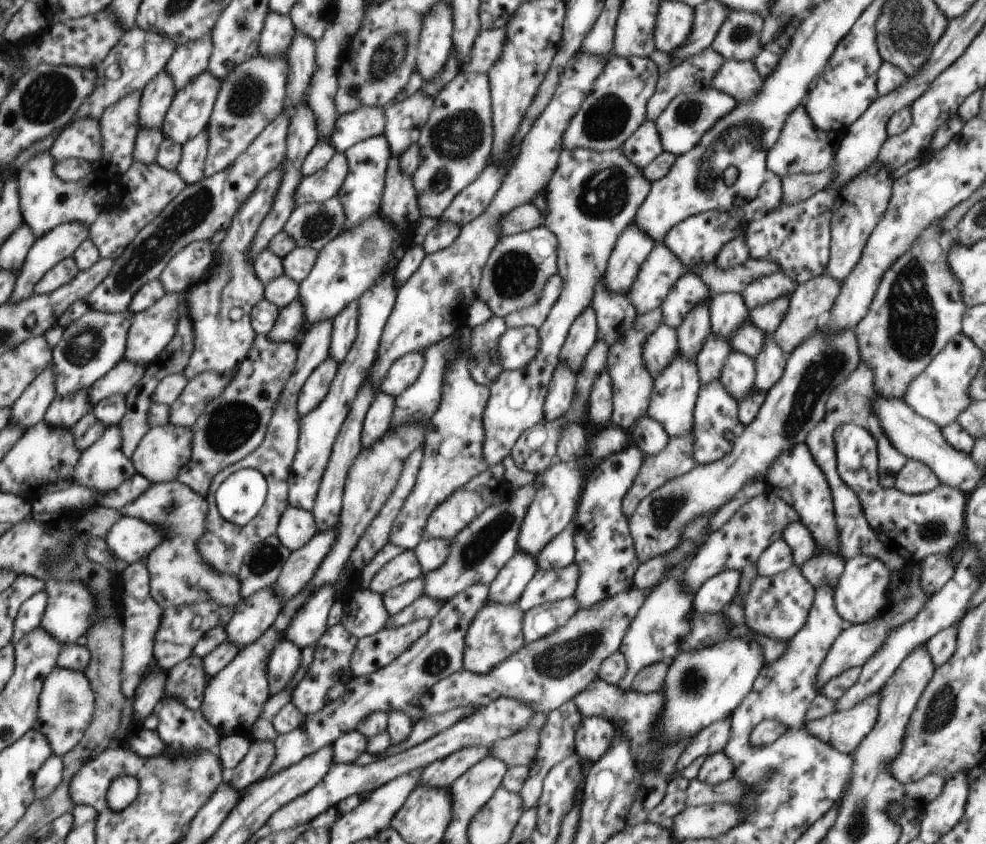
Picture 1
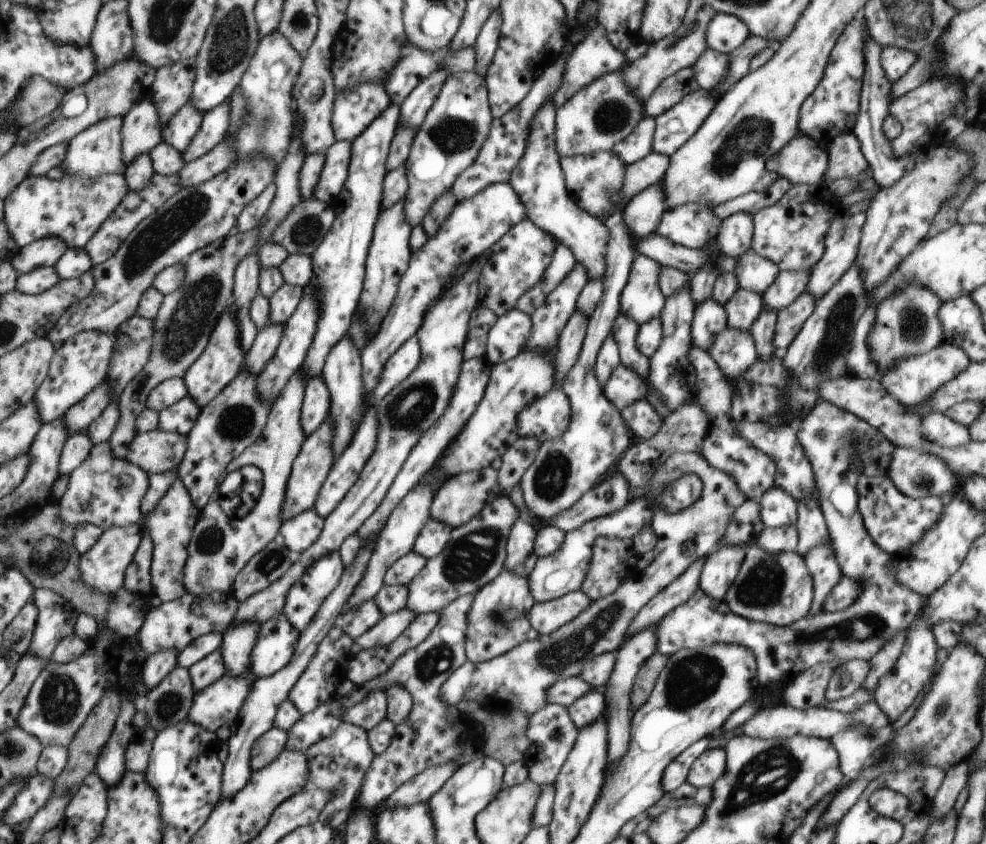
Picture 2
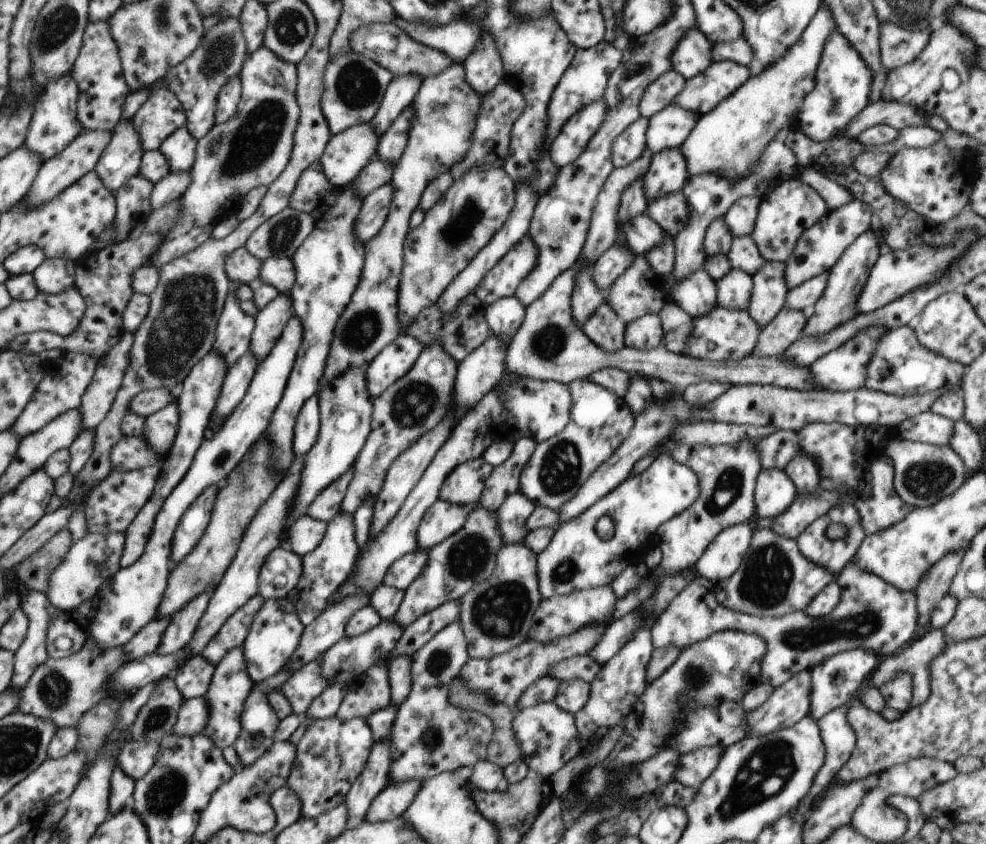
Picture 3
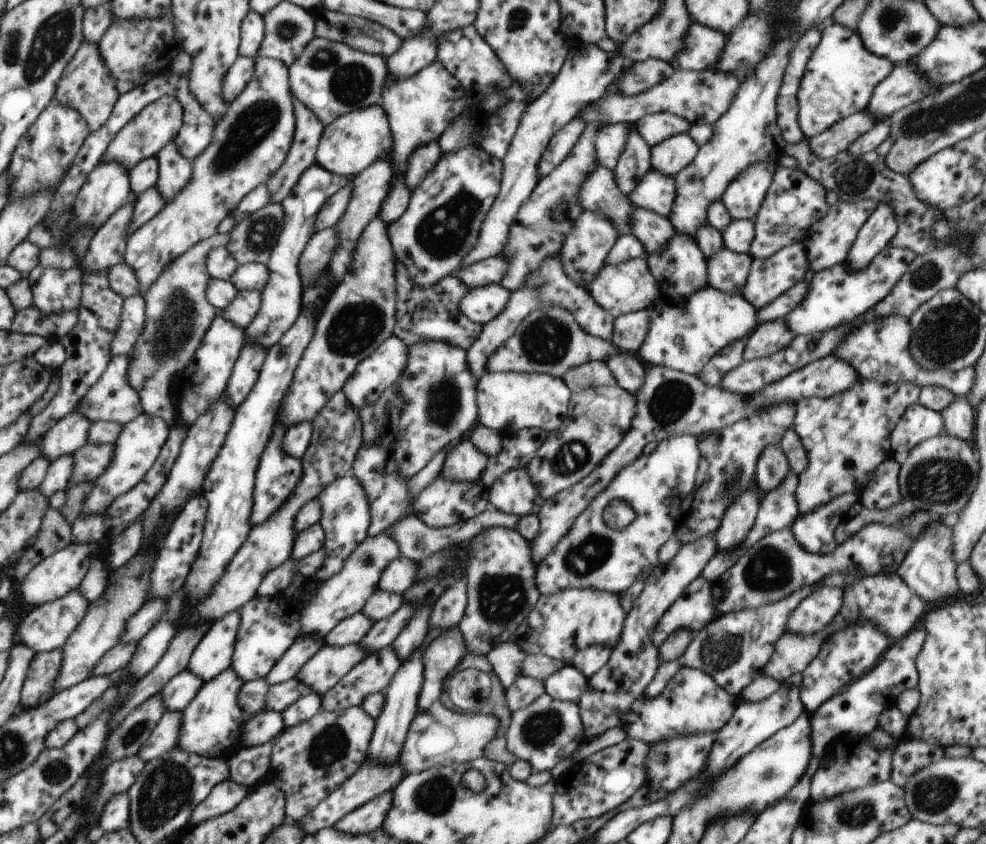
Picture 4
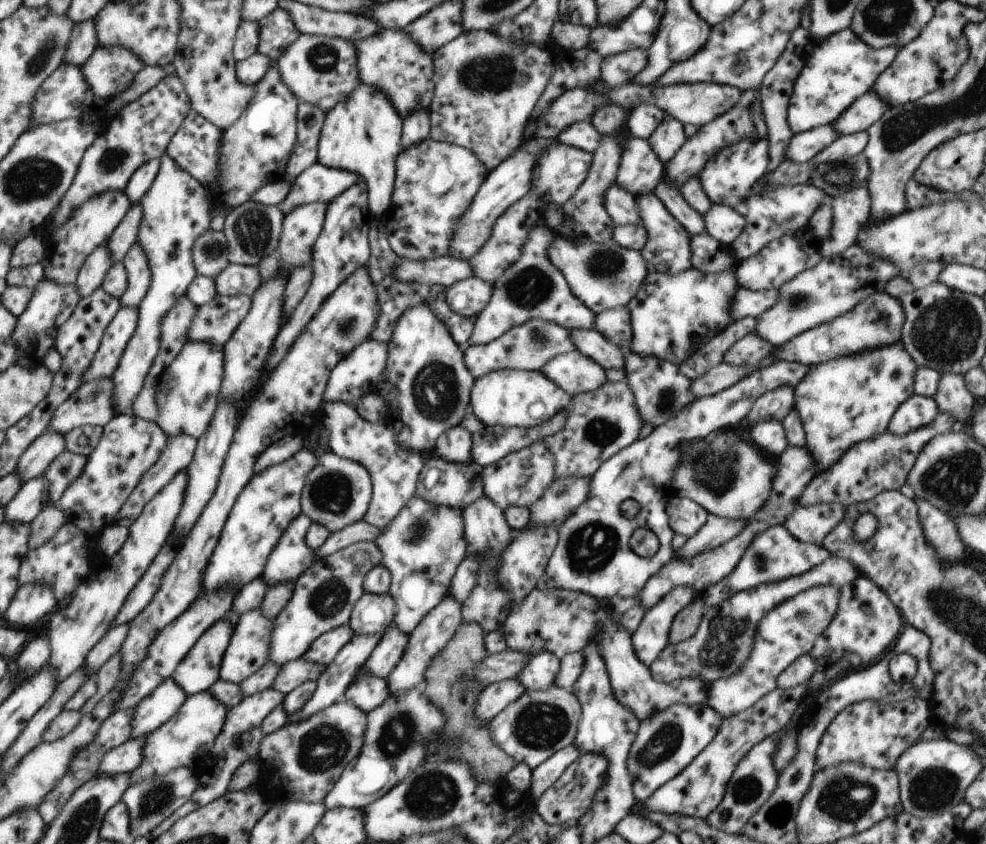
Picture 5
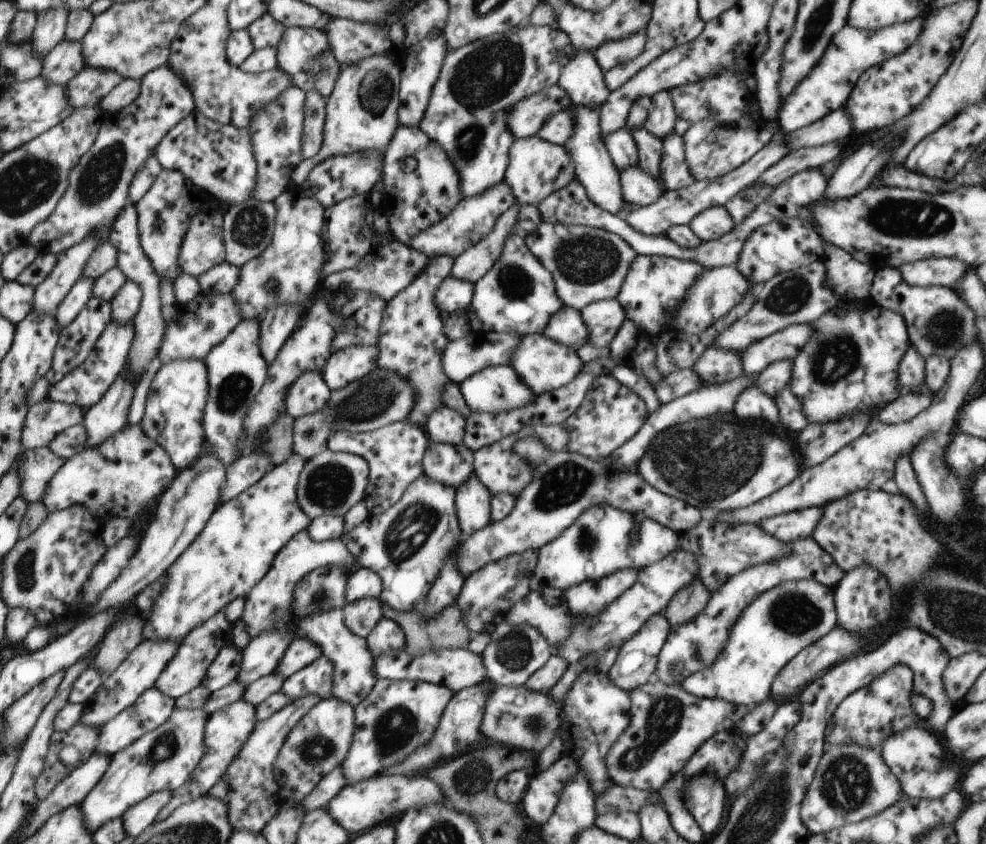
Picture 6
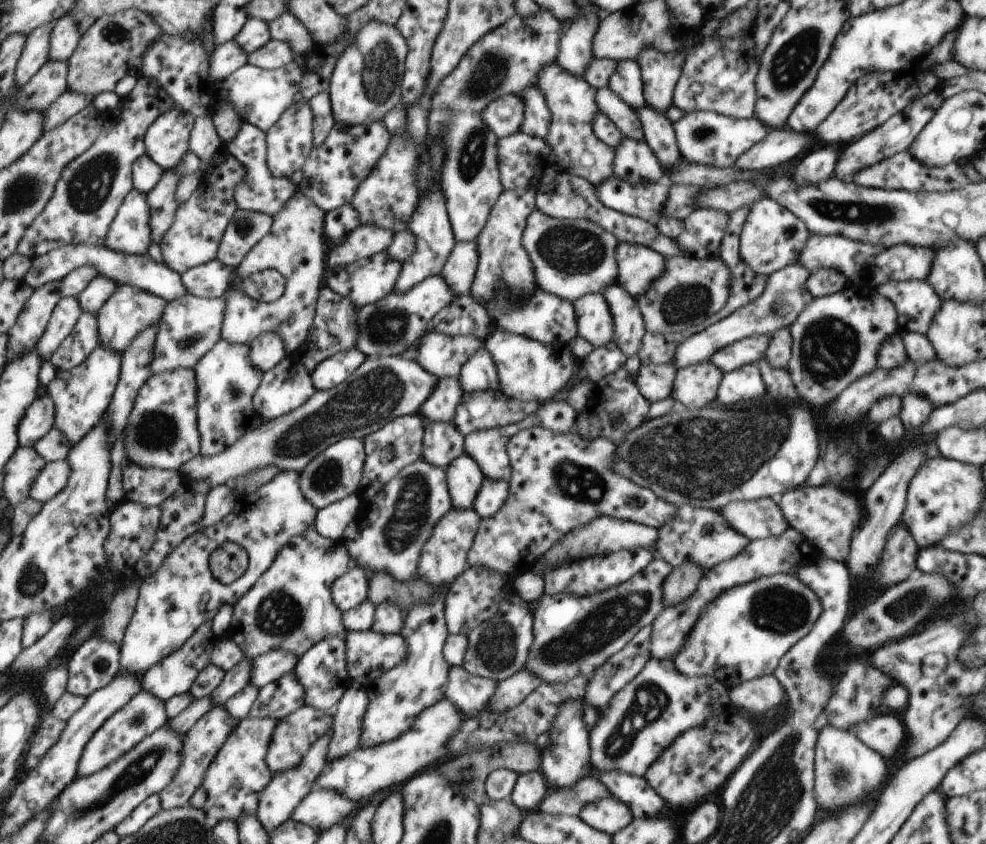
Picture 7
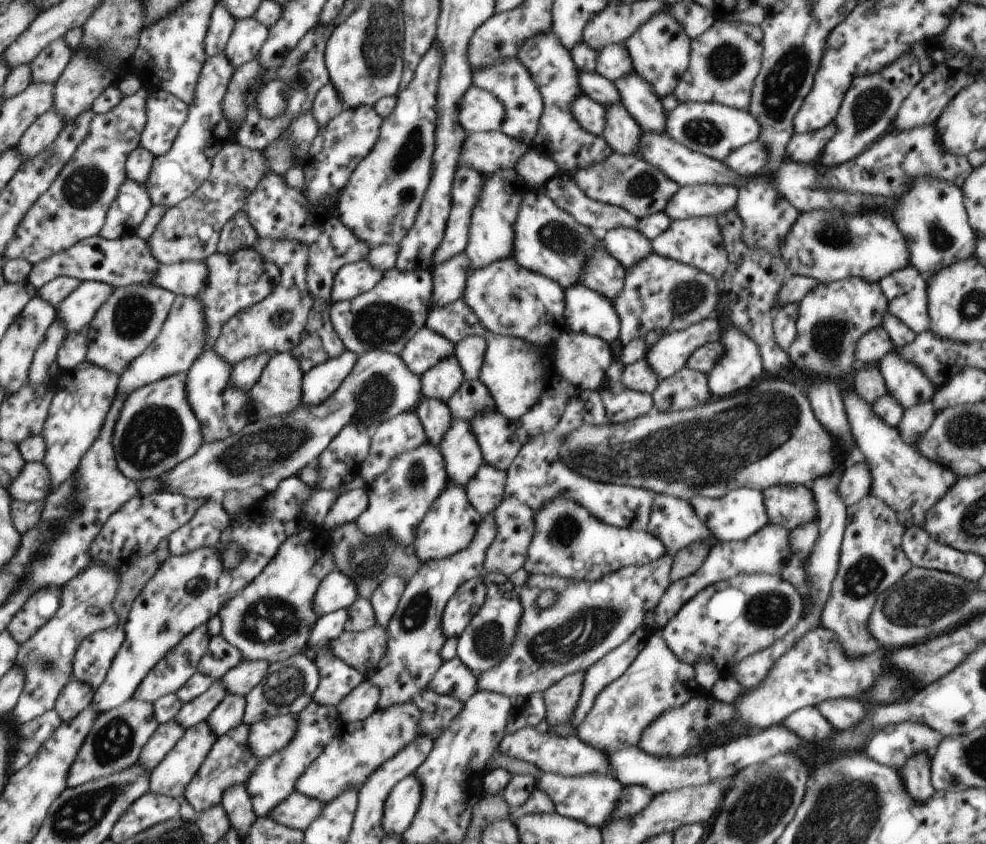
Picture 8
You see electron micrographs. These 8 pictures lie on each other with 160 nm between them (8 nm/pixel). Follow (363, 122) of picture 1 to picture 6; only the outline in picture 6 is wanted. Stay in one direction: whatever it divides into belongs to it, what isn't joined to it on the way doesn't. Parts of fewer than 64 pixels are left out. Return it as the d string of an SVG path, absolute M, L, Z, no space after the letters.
M285 27L282 40L276 49L278 68L291 78L292 85L301 88L305 93L318 91L324 98L332 94L343 66L336 60L324 31L315 28Z

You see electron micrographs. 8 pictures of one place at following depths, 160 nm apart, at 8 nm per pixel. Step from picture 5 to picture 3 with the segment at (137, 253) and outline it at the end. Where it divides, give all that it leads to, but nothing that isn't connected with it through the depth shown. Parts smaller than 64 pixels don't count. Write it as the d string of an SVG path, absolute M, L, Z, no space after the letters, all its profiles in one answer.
M266 45L251 53L239 72L241 97L234 116L219 125L214 125L208 134L197 140L195 161L191 168L191 183L181 198L175 223L166 234L167 238L151 255L150 266L158 270L173 258L185 255L211 237L214 223L226 214L236 213L243 196L253 188L269 187L286 168L293 149L293 134L299 119L297 89L297 65L281 59Z

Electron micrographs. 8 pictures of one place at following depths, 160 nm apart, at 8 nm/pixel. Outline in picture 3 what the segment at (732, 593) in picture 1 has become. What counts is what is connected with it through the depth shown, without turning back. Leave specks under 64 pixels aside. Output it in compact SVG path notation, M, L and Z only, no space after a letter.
M748 523L724 529L695 562L695 572L718 584L738 570L753 537Z

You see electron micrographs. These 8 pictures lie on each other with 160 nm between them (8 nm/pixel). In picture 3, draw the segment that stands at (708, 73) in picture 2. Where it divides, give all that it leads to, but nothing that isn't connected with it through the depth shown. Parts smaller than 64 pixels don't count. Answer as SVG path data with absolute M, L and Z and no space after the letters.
M697 28L690 29L671 53L673 69L686 80L704 72L712 63L713 44Z

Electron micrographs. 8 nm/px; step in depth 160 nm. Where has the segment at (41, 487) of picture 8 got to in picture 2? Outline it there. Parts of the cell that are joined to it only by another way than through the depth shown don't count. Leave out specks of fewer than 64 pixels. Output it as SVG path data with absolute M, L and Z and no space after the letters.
M186 395L176 404L159 412L158 429L187 435L194 426L201 408L194 402L194 398Z

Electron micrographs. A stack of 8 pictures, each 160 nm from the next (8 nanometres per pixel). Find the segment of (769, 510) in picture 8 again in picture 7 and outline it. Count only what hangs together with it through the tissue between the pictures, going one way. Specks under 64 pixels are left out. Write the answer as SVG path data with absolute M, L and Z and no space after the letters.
M824 485L816 488L796 488L783 492L776 499L790 527L802 533L813 550L820 552L828 559L846 562L850 554L850 540L854 530L862 520L862 504L858 498L836 486Z

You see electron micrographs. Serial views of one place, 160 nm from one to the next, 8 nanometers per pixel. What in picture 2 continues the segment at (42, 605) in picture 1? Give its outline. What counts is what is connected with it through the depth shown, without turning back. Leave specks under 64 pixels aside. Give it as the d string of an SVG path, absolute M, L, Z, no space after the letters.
M30 601L3 632L1 646L22 656L28 652L36 628L38 607Z

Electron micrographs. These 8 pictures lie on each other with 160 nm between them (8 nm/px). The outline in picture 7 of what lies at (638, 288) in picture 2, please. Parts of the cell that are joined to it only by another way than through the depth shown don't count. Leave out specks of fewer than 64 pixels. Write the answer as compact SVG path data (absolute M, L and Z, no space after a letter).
M538 208L528 216L522 235L522 244L533 264L539 288L564 300L569 300L571 303L586 295L602 294L609 285L616 284L619 272L615 255L619 242L614 233L608 232L588 219L555 219L545 215Z

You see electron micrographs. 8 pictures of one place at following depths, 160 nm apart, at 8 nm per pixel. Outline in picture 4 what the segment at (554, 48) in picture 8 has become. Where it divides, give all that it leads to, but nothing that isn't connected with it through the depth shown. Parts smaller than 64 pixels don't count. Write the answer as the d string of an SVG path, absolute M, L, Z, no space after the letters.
M633 206L631 234L643 242L647 255L651 255L670 242L675 235L675 228L668 217Z

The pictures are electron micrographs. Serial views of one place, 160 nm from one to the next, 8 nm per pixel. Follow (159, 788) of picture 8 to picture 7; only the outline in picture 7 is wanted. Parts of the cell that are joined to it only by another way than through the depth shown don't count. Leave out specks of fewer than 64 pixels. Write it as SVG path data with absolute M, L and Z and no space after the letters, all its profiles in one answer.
M218 705L212 707L196 724L192 725L185 736L183 761L179 771L176 772L172 782L159 795L162 809L183 807L189 804L191 796L203 784L209 764L218 754L219 748L226 742L229 734L237 727L237 724L237 720L227 713L226 707Z

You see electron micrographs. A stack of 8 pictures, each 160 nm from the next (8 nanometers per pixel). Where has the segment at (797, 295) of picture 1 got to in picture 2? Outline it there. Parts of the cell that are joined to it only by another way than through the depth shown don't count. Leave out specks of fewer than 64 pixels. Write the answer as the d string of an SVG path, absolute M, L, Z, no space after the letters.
M806 290L790 306L777 312L773 338L773 345L777 352L783 352L790 346L803 324L814 312L817 303L818 298Z

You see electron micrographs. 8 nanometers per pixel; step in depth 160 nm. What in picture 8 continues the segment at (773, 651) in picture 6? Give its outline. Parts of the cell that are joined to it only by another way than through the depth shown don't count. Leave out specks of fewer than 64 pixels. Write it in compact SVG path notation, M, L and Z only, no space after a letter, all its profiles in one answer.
M764 572L746 575L744 573L728 580L710 584L693 596L678 610L676 616L660 630L668 648L682 662L696 665L709 661L720 671L720 676L732 676L733 668L750 655L771 647L783 638L800 622L802 618L803 596L780 575Z

